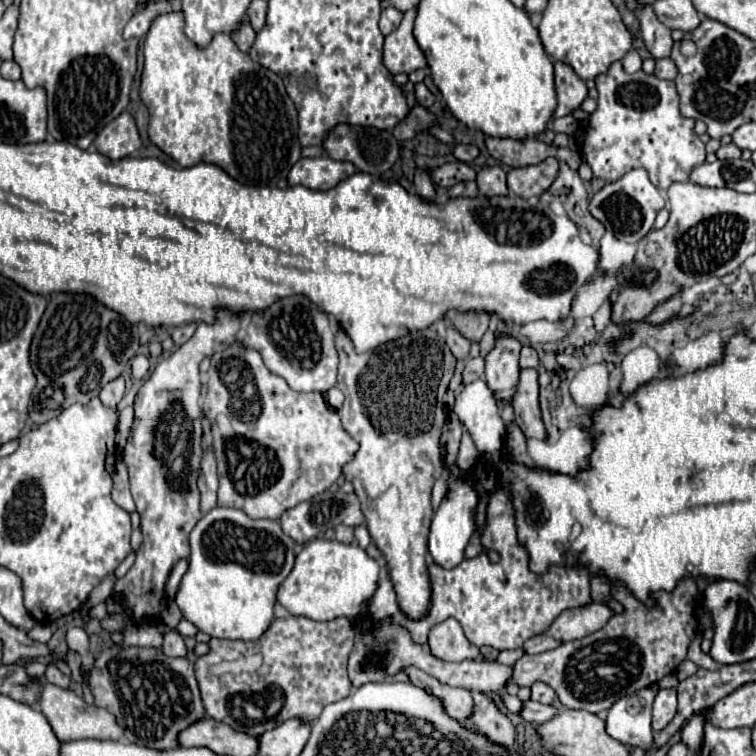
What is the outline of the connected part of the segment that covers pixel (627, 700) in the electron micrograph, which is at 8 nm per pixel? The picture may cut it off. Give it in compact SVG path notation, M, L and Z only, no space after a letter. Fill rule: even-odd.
M658 686L642 688L630 696L620 698L606 716L606 732L628 748L652 746L652 702Z

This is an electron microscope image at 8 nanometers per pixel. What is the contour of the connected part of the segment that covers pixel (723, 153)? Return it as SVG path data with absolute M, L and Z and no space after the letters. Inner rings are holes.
M726 144L726 146L720 146L718 148L718 152L716 152L716 156L720 158L720 160L732 160L732 158L740 158L740 148L738 146L734 146L734 144Z

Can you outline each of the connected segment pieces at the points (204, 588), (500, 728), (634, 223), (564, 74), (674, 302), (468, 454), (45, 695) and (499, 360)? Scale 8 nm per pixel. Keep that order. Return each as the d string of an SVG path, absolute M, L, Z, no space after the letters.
M214 508L190 532L190 566L176 602L198 630L228 640L258 640L274 622L276 592L294 568L296 542L272 520L252 520L238 508Z
M474 692L474 716L466 722L466 728L474 728L474 732L482 732L494 744L502 744L502 748L514 746L514 726L510 720L498 710L498 706L482 692Z
M644 168L630 170L620 180L604 186L600 192L596 192L590 200L590 212L594 218L598 218L608 230L612 230L620 240L624 242L638 242L642 236L646 236L656 220L656 214L666 206L666 200L662 192L650 182L648 172Z
M562 62L554 64L554 72L558 72L558 78L556 78L558 106L556 106L554 118L560 118L560 116L568 116L568 114L572 114L572 110L580 108L580 104L588 98L588 88L574 74L574 70Z
M676 292L672 298L660 302L642 322L650 324L650 326L660 326L660 324L668 322L674 314L678 314L680 308L682 308L682 292Z
M464 430L456 464L458 464L460 470L468 472L468 470L474 468L474 464L478 464L478 458L480 458L480 456L478 456L478 450L476 450L476 446L474 446L474 440L472 440L472 436Z
M44 684L42 694L40 694L40 710L48 718L56 738L60 742L68 740L78 740L78 738L96 738L96 740L120 740L122 738L122 728L116 724L116 718L106 712L104 708L88 706L82 698L78 698L72 690L62 690L54 684Z
M496 338L494 350L486 356L486 384L494 392L496 402L510 404L510 392L514 392L514 380L518 380L518 356L522 344L516 338Z

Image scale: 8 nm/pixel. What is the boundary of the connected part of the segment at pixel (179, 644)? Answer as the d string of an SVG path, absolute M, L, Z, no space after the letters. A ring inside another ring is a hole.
M170 630L164 634L164 644L162 644L162 652L166 652L166 656L180 656L186 658L186 646L184 646L184 638L176 632Z

